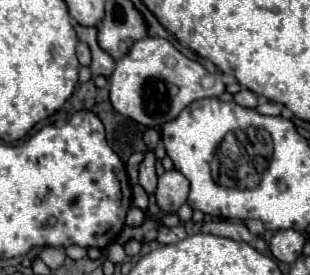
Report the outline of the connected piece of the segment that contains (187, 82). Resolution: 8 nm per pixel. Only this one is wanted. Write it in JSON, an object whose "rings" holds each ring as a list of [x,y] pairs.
{"rings":[[[142,38],[126,56],[116,62],[110,76],[110,102],[126,118],[132,118],[144,126],[160,130],[166,122],[176,118],[188,104],[208,96],[224,94],[226,86],[220,74],[208,74],[208,70],[196,60],[186,58],[164,38]]]}

